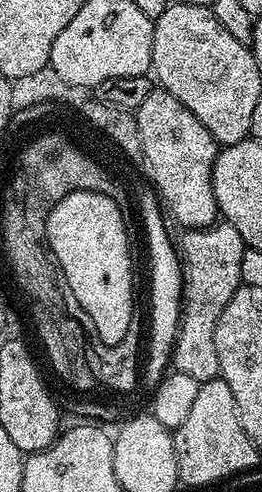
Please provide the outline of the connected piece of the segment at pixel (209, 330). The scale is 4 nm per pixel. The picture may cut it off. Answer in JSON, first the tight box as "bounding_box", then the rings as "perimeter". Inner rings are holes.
{"bounding_box":[170,222,245,384],"perimeter":[[[226,222],[210,224],[208,228],[189,228],[178,238],[177,249],[182,264],[182,312],[178,336],[172,350],[170,367],[204,384],[219,376],[217,362],[217,322],[229,306],[229,298],[243,284],[241,258],[245,247],[241,234]]]}

